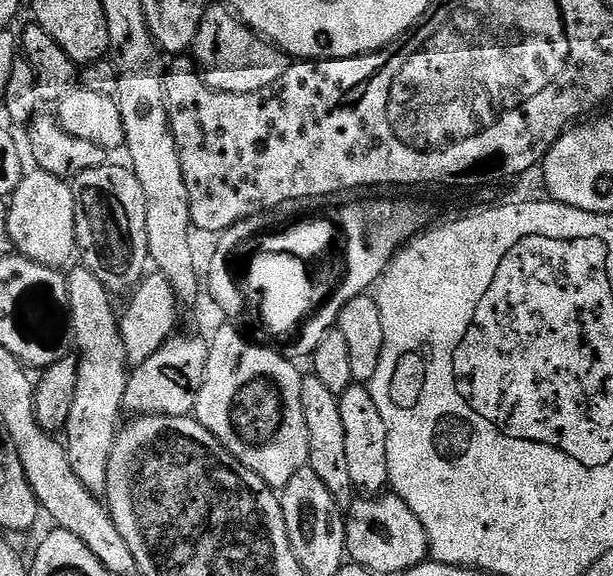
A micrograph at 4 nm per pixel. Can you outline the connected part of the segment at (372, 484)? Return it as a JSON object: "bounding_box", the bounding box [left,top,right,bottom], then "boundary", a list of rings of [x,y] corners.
{"bounding_box":[338,382,390,494],"boundary":[[[357,382],[338,397],[340,418],[344,421],[344,451],[348,453],[348,474],[355,489],[362,494],[382,494],[390,483],[388,474],[388,430],[369,387]]]}

